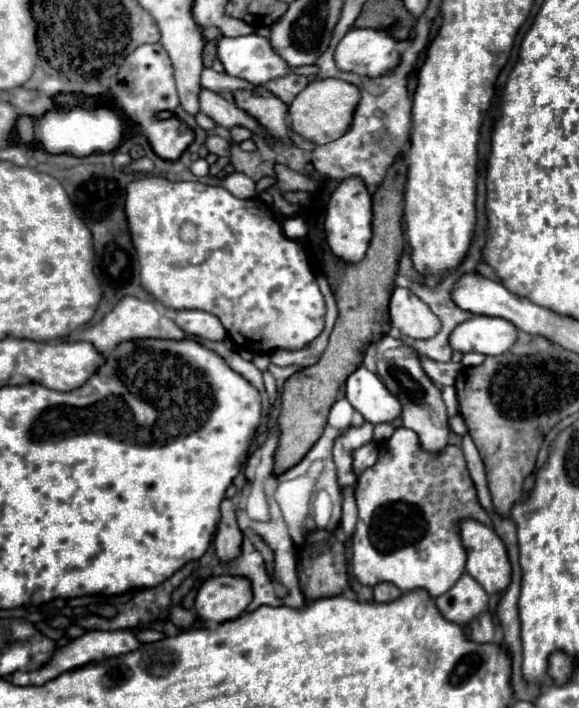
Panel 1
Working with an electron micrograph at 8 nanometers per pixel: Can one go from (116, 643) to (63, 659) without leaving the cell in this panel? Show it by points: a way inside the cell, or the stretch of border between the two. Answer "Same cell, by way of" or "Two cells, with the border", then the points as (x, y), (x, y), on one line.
Same cell, by way of (111, 639), (92, 645)

